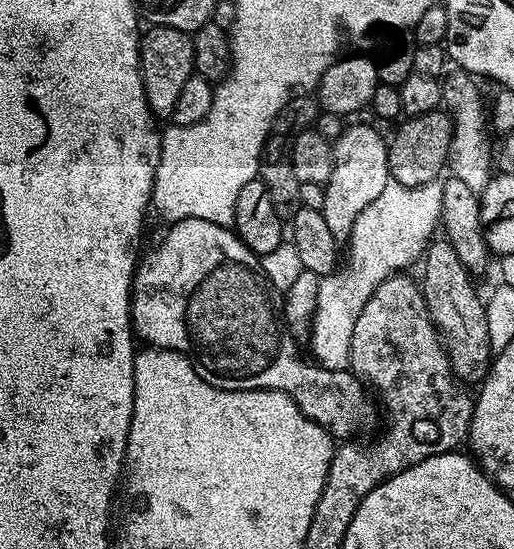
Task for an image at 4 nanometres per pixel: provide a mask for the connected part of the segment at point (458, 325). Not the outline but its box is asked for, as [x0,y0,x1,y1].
[421,239,493,382]

